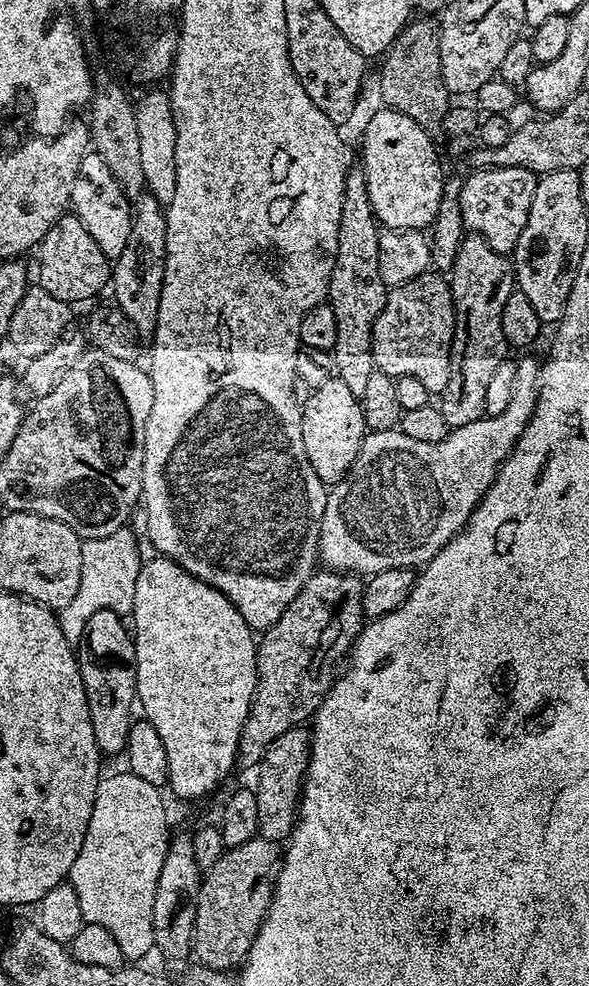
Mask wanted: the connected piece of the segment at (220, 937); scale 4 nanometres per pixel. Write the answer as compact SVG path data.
M257 834L250 842L225 850L222 858L203 873L192 939L194 956L199 963L228 970L246 960L247 951L268 913L281 859L281 845Z

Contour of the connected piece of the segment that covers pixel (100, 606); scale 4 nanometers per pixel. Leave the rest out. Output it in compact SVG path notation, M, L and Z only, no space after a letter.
M122 527L106 538L83 541L82 582L78 582L78 594L74 594L74 599L71 600L70 606L61 608L58 612L62 632L66 634L68 640L79 642L84 633L86 622L90 622L90 618L94 618L94 614L98 614L100 610L114 610L121 614L131 613L134 606L134 582L138 582L142 555L140 556L140 548L136 545L135 534L128 531L127 527Z

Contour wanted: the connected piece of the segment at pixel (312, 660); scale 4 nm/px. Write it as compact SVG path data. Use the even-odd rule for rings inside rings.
M325 568L317 569L283 612L278 622L265 629L256 650L256 699L242 726L240 745L236 751L236 763L241 769L243 767L249 770L255 769L266 754L266 750L270 750L270 742L274 742L274 738L286 734L286 730L301 727L316 715L321 702L328 697L328 692L332 688L334 679L332 667L341 659L337 652L319 652L318 647L330 640L332 630L342 628L340 626L342 616L344 616L344 626L356 624L356 614L358 610L362 610L362 592L363 581L357 575Z

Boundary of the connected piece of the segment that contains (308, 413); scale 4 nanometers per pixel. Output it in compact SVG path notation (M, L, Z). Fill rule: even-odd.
M339 378L322 382L322 386L311 389L307 395L308 401L305 399L302 404L302 443L306 445L306 458L310 458L314 474L322 478L325 486L331 486L346 478L366 435L360 398Z

